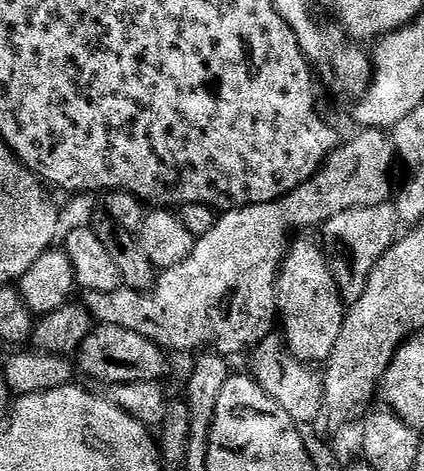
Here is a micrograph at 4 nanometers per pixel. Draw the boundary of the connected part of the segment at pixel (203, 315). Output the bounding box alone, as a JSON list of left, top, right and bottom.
[81,128,397,357]

